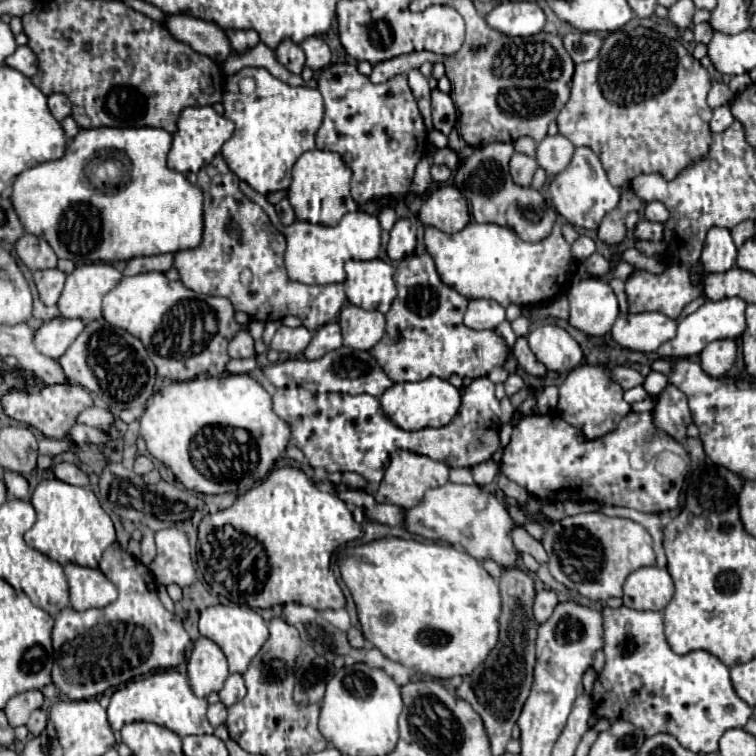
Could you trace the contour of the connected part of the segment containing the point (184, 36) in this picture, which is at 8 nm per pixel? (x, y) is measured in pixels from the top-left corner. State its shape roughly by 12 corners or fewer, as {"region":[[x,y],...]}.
{"region":[[189,14],[163,26],[173,38],[223,64],[231,54],[225,32]]}

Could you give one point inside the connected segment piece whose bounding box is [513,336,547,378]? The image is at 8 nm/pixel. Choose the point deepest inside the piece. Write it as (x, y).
(526, 359)

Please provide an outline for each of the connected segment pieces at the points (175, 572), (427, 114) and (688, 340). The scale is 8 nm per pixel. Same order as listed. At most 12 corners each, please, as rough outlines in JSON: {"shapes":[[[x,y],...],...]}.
{"shapes":[[[165,528],[155,534],[149,564],[163,586],[191,586],[187,536]],[[411,70],[413,90],[425,126],[431,132],[431,88],[419,70]],[[723,298],[683,318],[661,358],[699,354],[709,342],[739,338],[747,302]]]}

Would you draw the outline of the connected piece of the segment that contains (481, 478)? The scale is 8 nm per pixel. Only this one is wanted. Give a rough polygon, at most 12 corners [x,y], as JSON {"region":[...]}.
{"region":[[495,460],[473,466],[471,474],[479,486],[489,486],[495,480]]}

